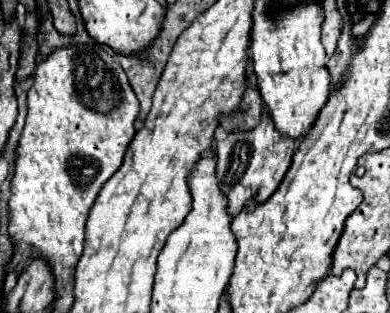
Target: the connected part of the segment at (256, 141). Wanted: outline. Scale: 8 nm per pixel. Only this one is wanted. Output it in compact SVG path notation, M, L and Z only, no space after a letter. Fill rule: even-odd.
M263 112L261 122L255 128L243 132L229 132L223 140L217 142L215 150L221 190L229 198L231 216L237 216L251 198L255 198L255 202L261 204L277 190L291 166L291 158L297 150L297 144L293 138L279 134L275 130L275 124L271 122L271 116Z

